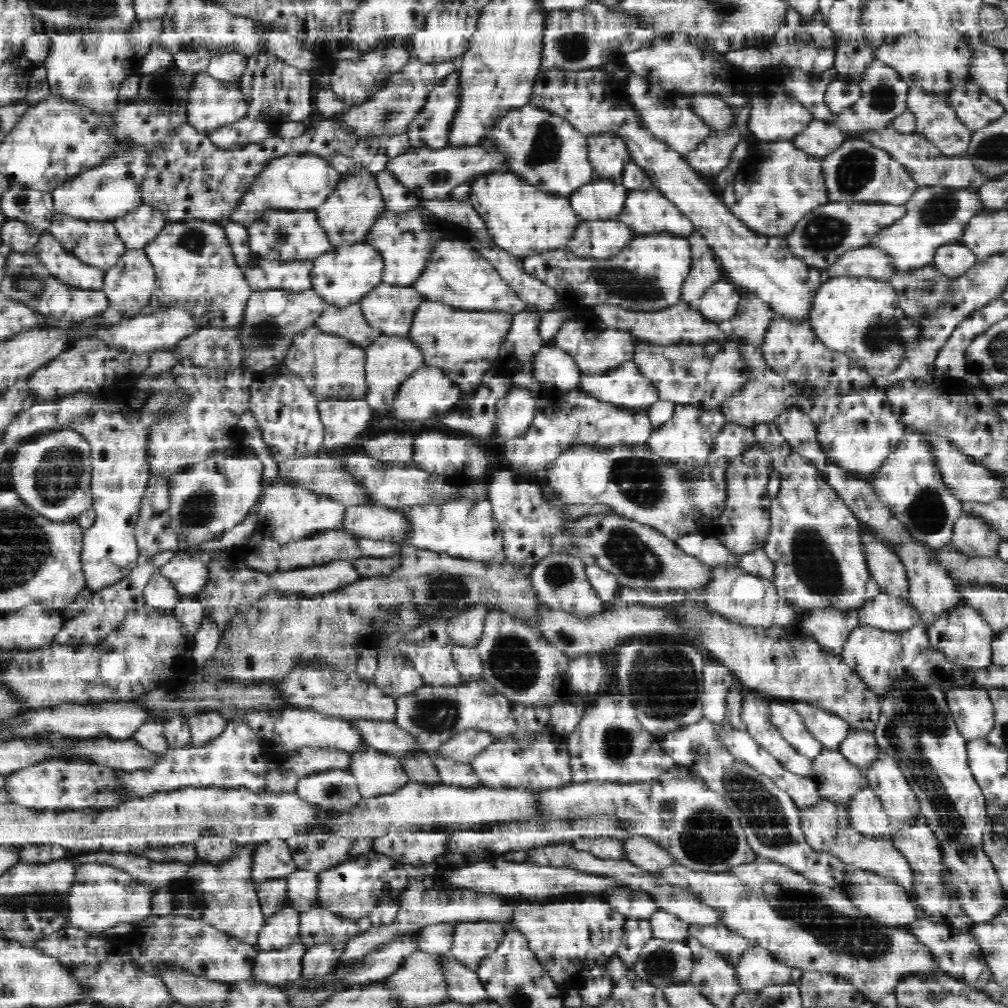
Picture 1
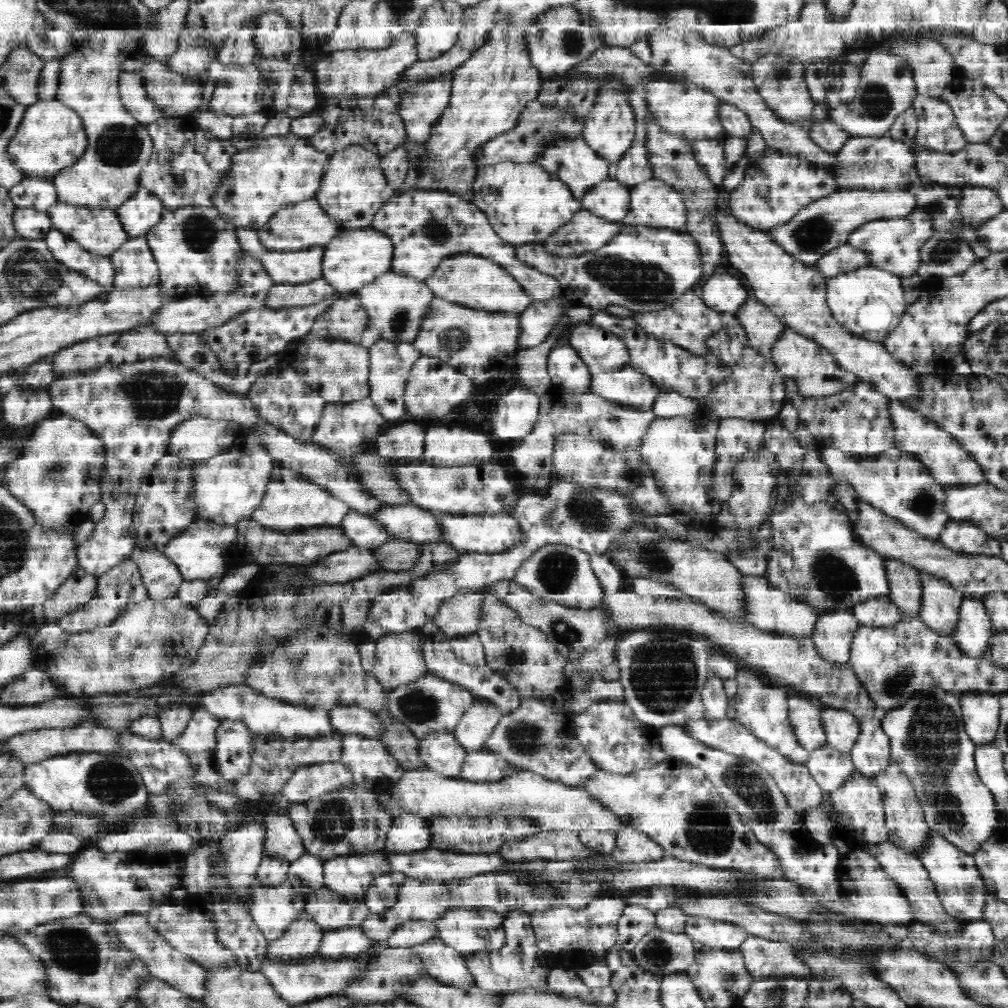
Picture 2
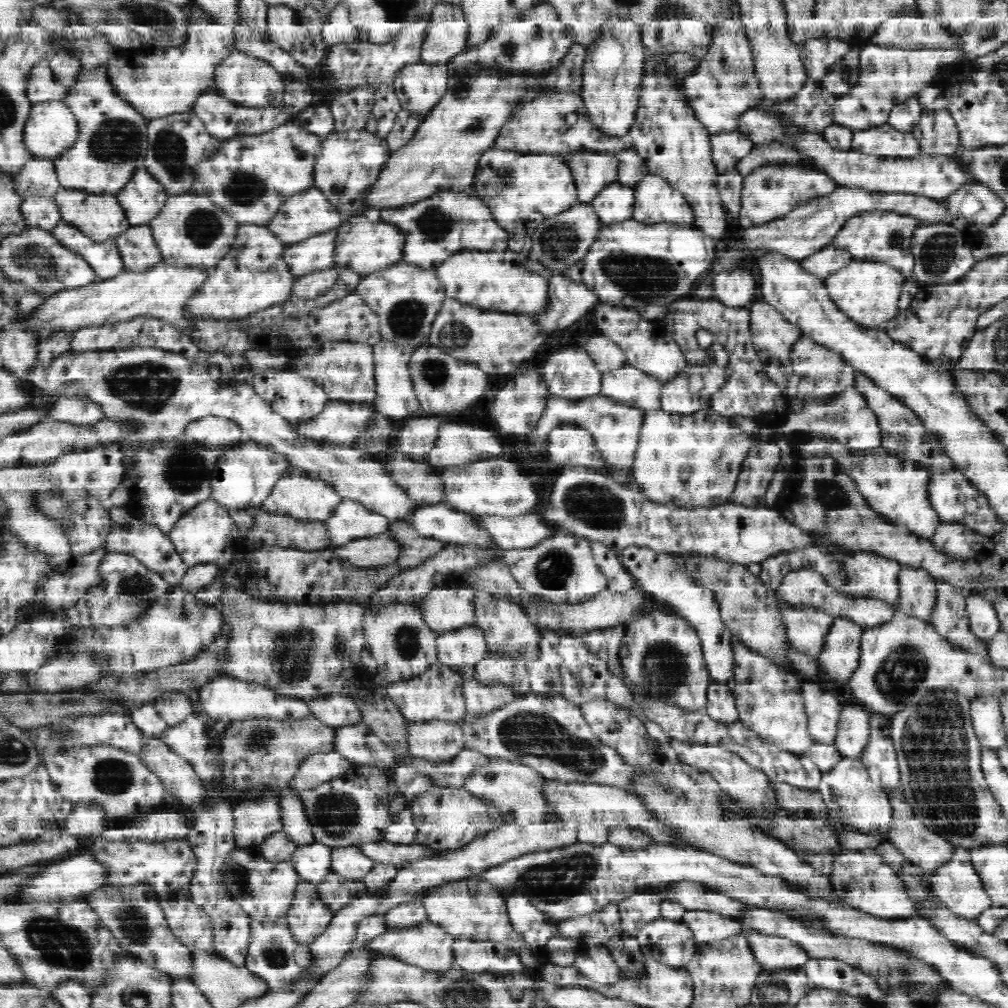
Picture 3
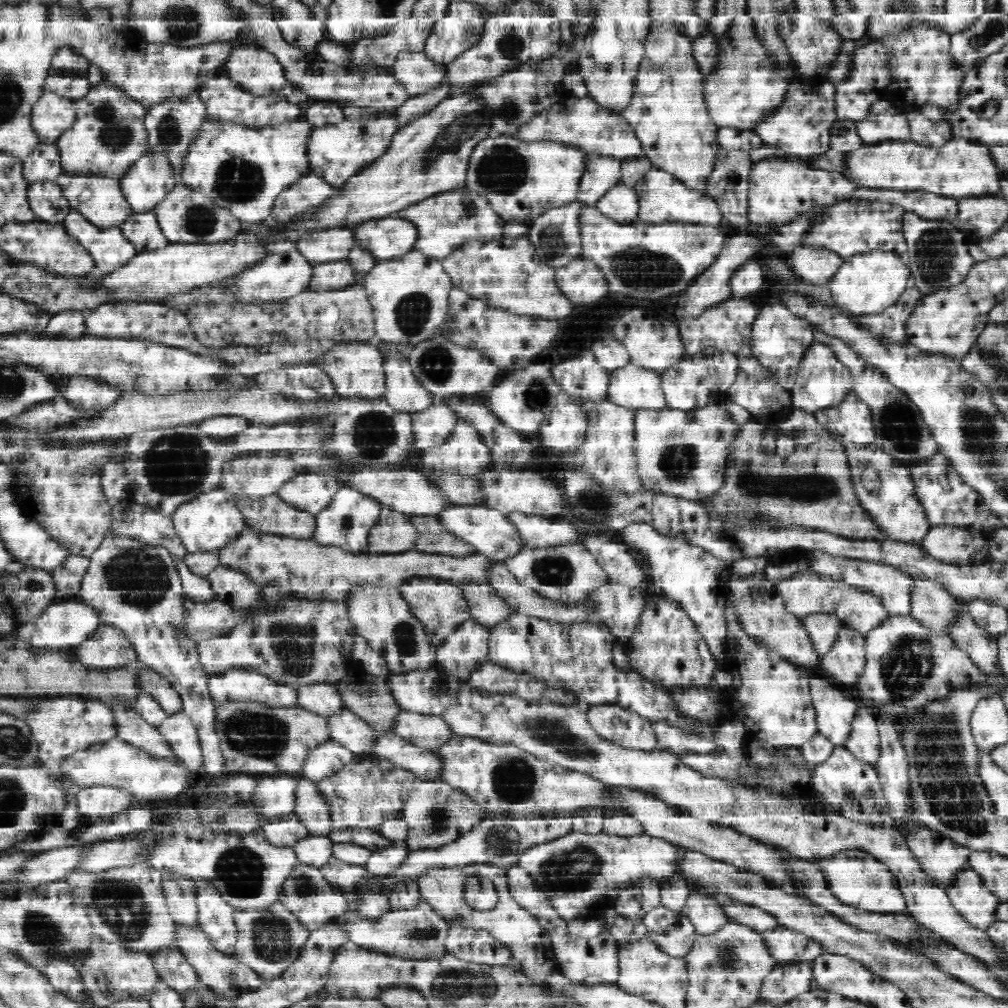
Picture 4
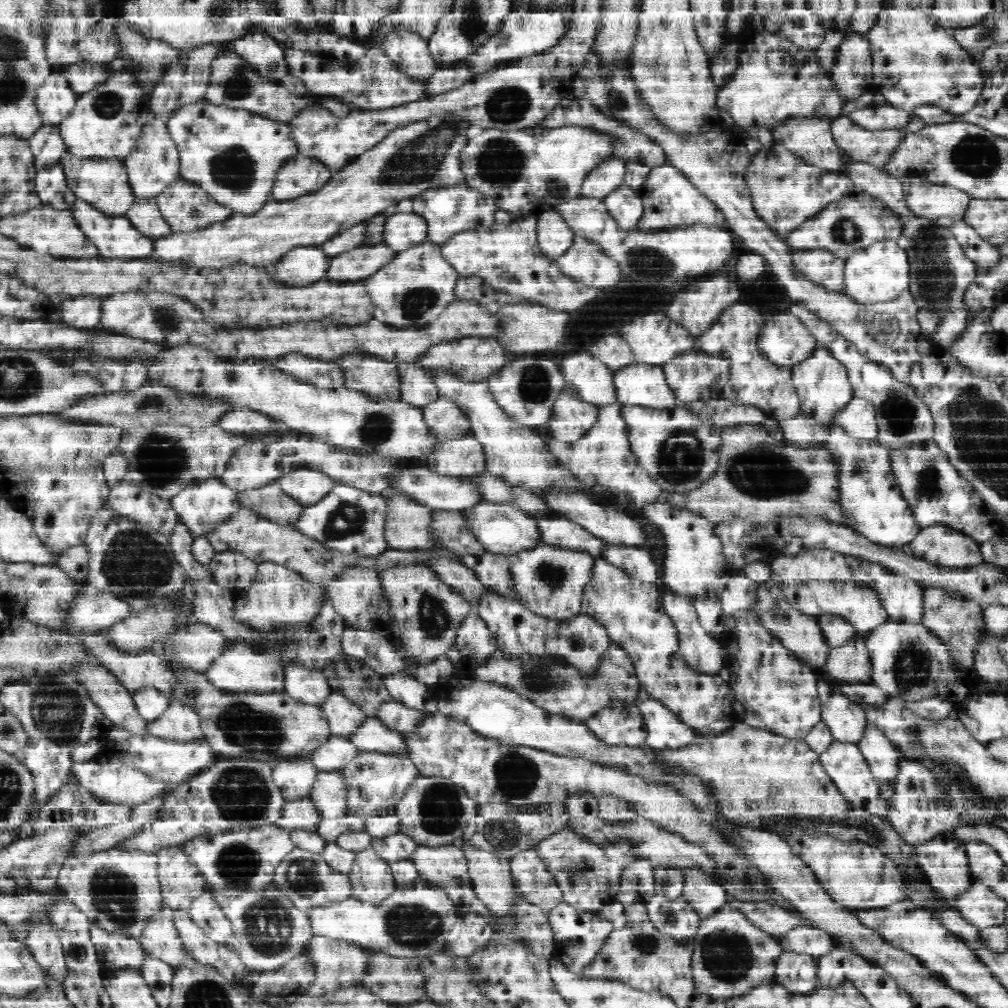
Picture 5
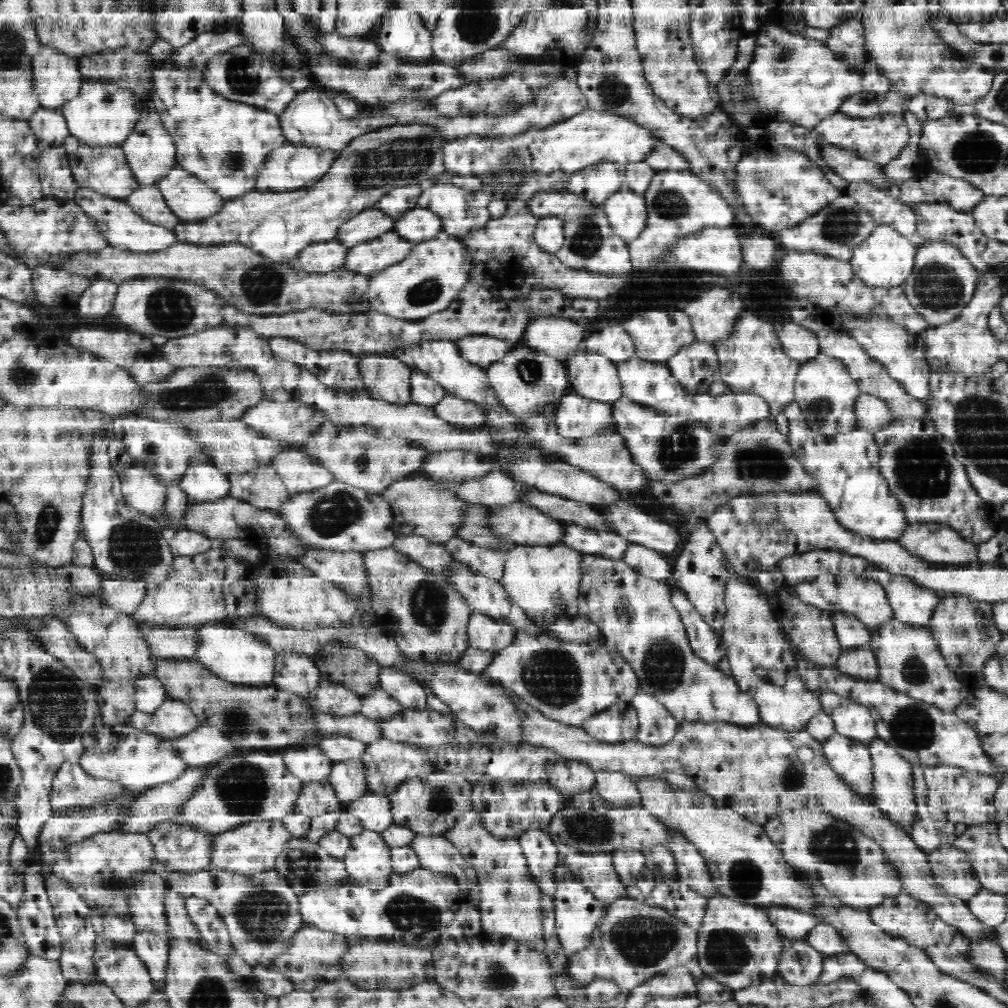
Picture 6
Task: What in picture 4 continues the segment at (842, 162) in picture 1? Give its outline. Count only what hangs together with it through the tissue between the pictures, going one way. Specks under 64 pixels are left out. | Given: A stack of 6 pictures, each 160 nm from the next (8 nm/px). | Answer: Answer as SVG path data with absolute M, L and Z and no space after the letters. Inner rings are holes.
M899 110L895 113L870 113L856 124L865 146L884 141L911 140L909 120Z

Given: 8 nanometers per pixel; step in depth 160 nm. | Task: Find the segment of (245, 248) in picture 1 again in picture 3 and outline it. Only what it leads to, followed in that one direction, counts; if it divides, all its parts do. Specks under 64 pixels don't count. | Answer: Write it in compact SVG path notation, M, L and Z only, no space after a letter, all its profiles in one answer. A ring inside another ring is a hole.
M336 228L312 235L283 250L283 258L291 273L297 277L327 269L335 264L335 240L338 237Z

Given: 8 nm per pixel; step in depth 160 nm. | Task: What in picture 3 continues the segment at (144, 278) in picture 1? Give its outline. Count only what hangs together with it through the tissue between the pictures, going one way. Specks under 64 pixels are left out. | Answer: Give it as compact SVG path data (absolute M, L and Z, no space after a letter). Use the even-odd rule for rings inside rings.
M149 223L130 225L128 230L118 236L116 242L123 257L123 270L148 270L163 260Z

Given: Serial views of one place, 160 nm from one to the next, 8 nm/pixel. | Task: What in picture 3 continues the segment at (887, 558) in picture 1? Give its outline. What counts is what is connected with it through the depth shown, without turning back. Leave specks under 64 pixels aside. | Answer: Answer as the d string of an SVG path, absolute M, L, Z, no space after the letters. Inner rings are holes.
M903 566L900 569L897 611L922 621L930 621L938 591L939 580L934 579L927 570Z

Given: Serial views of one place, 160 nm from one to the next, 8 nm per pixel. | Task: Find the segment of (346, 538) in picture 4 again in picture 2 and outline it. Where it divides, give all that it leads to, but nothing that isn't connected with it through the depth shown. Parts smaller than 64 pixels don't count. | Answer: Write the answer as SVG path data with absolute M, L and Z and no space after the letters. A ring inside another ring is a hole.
M350 510L339 526L354 546L362 550L376 550L389 540L384 524L376 523L370 516Z

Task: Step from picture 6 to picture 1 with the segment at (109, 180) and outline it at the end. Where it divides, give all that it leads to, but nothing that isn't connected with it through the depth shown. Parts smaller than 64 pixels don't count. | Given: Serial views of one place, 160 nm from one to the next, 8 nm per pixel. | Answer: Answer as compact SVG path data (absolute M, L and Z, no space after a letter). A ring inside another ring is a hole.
M57 212L52 214L51 220L52 224L50 224L48 232L52 233L54 238L59 239L66 251L71 251L88 266L95 266L104 271L110 270L125 252L125 244L112 221L72 218Z

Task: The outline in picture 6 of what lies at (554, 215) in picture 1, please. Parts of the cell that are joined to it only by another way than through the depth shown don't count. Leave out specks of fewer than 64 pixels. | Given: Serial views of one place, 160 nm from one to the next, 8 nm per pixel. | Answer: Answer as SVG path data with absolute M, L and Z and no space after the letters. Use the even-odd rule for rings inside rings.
M586 109L582 112L564 119L559 123L550 125L548 128L536 129L528 127L522 134L497 137L481 137L480 135L470 135L446 139L444 142L444 167L445 173L461 176L476 176L480 181L486 183L492 176L498 176L502 172L502 160L517 156L524 165L524 180L515 184L509 195L500 196L504 200L520 200L528 202L538 190L558 190L564 191L564 182L570 175L583 170L585 167L593 166L602 162L617 162L621 165L635 163L646 160L648 153L651 153L656 144L659 144L658 135L655 131L648 130L647 127L640 126L632 118L624 118L623 115L612 114L608 111L594 111Z

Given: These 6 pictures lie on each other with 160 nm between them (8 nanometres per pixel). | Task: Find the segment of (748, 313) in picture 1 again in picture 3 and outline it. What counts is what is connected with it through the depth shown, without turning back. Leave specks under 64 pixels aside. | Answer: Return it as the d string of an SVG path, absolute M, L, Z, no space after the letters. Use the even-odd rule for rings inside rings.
M766 301L752 302L748 305L748 309L751 311L750 328L753 347L757 352L757 357L760 359L764 372L784 390L784 396L796 398L800 377L797 376L795 370L792 370L792 360L788 364L788 354L790 354L792 346L799 342L800 338L803 338L802 330L798 328L796 323L790 324L790 322L786 322L784 316Z

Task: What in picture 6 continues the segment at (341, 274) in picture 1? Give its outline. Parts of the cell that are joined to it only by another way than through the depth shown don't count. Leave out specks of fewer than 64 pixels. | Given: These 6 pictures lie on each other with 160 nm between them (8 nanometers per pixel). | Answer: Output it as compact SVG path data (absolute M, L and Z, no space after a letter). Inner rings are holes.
M418 206L403 212L393 226L397 234L416 243L434 238L441 228L442 221L438 214Z

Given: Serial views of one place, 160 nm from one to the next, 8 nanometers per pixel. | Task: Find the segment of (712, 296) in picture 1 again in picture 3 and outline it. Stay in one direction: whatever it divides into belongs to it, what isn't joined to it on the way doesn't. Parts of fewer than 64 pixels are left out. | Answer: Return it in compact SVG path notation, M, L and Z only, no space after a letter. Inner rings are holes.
M746 269L740 270L723 270L724 274L715 274L714 293L715 299L724 303L726 306L748 307L754 302L758 281Z

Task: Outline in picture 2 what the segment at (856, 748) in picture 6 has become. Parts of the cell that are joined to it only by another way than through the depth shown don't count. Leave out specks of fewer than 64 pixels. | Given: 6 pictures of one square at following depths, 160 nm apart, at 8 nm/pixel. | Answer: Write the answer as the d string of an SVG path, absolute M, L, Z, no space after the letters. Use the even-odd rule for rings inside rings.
M857 770L840 784L838 790L832 790L828 800L832 803L832 808L842 816L848 816L852 822L852 828L856 830L858 838L866 840L872 844L880 844L889 840L887 828L885 827L885 808L883 796L880 795L879 788L874 784L873 777L864 776Z

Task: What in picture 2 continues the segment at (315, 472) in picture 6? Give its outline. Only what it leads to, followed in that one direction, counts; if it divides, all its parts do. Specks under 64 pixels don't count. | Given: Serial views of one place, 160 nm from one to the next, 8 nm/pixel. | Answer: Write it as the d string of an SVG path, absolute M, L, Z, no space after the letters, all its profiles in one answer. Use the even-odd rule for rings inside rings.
M279 463L274 468L271 474L270 482L267 486L262 502L256 507L251 520L256 521L262 527L267 527L274 531L296 531L304 530L313 527L339 527L343 522L345 515L350 512L350 506L345 502L342 502L339 498L336 498L330 491L320 485L310 481L304 474L292 470L292 468L278 468Z

